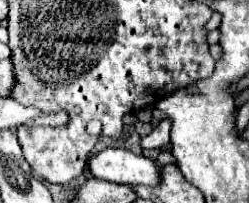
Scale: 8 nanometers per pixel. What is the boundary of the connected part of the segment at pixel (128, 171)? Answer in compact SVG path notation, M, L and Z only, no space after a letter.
M118 147L104 149L92 157L90 171L98 179L124 185L158 187L162 183L162 167L156 161Z

